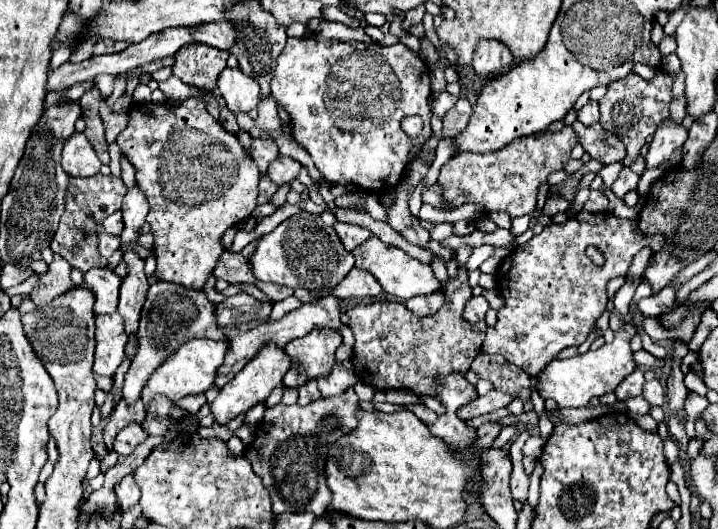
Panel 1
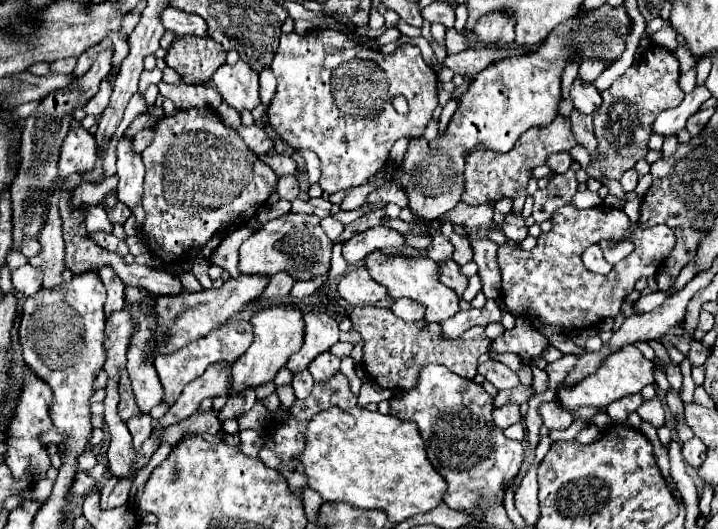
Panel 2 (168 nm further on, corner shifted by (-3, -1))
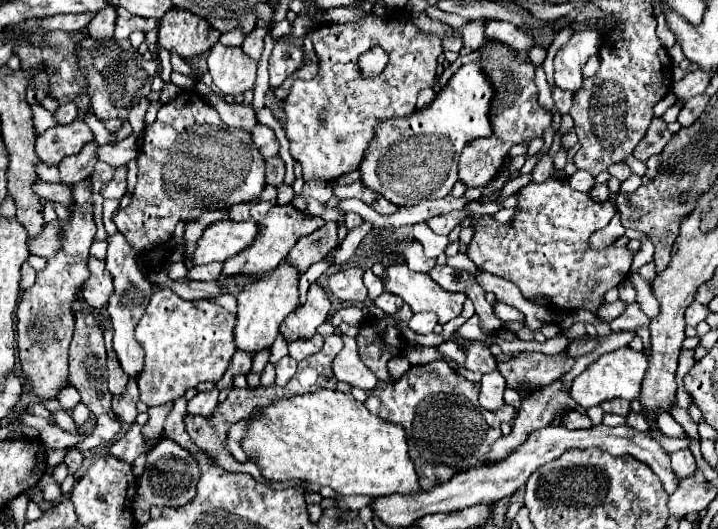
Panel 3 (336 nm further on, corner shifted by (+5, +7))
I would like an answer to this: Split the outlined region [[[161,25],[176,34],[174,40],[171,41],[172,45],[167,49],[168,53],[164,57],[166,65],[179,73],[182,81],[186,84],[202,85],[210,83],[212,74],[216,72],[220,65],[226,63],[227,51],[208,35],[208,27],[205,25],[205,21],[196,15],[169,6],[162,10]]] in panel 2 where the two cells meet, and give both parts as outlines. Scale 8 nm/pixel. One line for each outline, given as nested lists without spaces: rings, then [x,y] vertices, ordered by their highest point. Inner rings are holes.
[[[166,7],[161,13],[161,25],[165,29],[174,31],[176,37],[183,35],[196,35],[197,37],[209,37],[208,27],[205,21],[193,14],[188,14],[176,7]]]
[[[183,35],[171,41],[164,61],[189,85],[210,83],[212,74],[226,63],[227,51],[212,37]]]

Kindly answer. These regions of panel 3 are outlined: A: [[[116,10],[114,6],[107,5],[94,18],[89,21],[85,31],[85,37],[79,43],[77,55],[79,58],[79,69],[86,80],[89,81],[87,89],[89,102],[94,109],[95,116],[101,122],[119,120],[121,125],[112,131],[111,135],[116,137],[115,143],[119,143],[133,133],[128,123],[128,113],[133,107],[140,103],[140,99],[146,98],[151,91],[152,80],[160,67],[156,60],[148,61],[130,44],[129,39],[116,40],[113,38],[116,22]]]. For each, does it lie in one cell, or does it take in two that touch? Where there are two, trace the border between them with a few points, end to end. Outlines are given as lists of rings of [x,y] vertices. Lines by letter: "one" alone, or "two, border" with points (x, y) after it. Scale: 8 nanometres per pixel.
A: two, border (85, 37), (93, 37), (96, 40), (112, 38)

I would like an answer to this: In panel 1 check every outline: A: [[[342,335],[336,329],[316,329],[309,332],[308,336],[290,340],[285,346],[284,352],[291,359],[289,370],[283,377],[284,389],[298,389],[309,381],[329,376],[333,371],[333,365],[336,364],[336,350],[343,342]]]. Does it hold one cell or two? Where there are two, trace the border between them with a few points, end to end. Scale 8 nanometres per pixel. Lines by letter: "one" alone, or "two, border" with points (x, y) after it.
A: one

